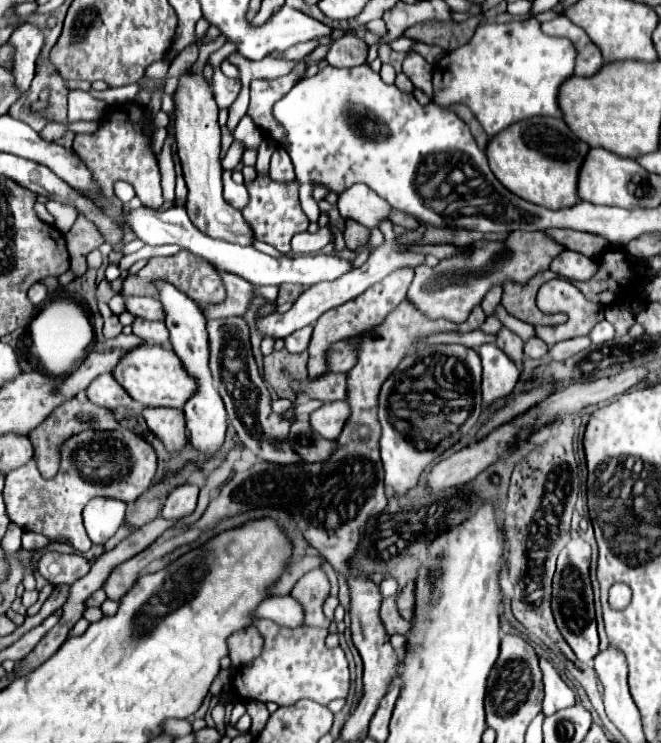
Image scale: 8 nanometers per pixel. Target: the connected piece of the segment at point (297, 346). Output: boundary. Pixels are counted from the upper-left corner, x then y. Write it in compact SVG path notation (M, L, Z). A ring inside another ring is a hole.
M307 326L307 328L301 328L301 330L293 332L293 334L289 334L285 338L285 348L289 352L303 352L303 350L307 350L309 340L311 340L311 332L313 332L313 326Z

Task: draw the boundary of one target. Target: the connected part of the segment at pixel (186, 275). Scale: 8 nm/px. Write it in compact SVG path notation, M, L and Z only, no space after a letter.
M181 250L169 258L151 258L143 270L139 270L135 276L127 276L123 280L121 294L123 296L133 296L133 294L135 296L155 296L155 290L151 290L151 286L147 286L147 282L151 282L151 278L163 278L165 282L171 282L177 290L183 290L195 302L223 302L223 296L225 296L223 282L219 278L219 274L213 270L213 266L187 250Z

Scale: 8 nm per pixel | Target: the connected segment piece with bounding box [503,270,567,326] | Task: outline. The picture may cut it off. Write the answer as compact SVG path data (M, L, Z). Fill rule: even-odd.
M545 270L545 272L537 272L525 284L507 280L503 284L503 306L507 308L507 312L527 324L533 324L533 326L541 326L541 324L555 326L555 324L567 322L567 314L545 314L535 304L539 286L551 278L553 278L553 272Z

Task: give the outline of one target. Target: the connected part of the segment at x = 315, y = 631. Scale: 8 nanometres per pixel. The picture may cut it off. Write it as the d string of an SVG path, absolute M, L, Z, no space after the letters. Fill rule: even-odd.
M255 620L253 626L263 636L261 654L237 670L233 678L235 694L243 700L275 702L289 706L301 698L311 698L327 706L335 698L343 698L343 690L349 690L349 666L341 648L327 648L325 628L283 628L273 620Z

